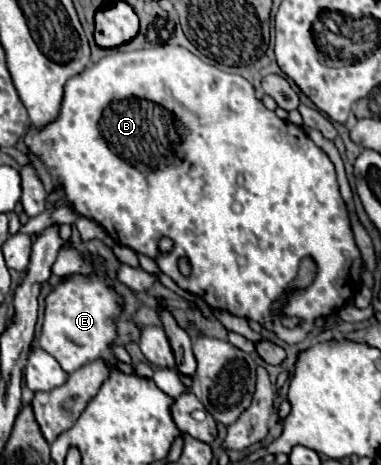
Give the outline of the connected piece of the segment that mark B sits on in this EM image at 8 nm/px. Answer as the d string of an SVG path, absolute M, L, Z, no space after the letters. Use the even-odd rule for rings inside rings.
M165 44L165 46L159 46L159 48L151 48L151 50L117 52L115 56L105 56L99 62L87 66L81 74L69 78L69 82L65 84L65 94L63 94L63 102L61 102L61 108L59 108L59 116L53 122L49 122L47 126L43 126L39 130L33 128L33 132L27 132L25 134L25 146L29 148L31 154L35 154L47 166L53 182L63 190L63 196L67 198L67 202L71 204L75 214L81 214L81 216L97 222L99 226L103 226L107 230L107 234L117 244L127 246L127 248L131 248L137 254L145 254L145 256L155 258L157 266L167 276L171 276L173 282L179 288L183 288L183 290L187 290L191 294L201 296L213 310L225 310L225 312L231 312L235 316L243 316L243 318L255 320L255 322L263 324L265 328L273 330L287 344L301 342L309 334L309 330L313 328L313 320L317 316L327 316L333 310L341 308L359 290L359 268L361 268L363 262L361 262L359 250L357 250L355 240L353 240L347 206L345 206L345 202L343 202L343 198L339 194L335 166L329 160L329 156L319 146L315 146L311 142L311 138L303 132L303 128L299 128L299 126L295 126L295 124L291 124L287 120L277 118L277 114L267 110L261 100L255 102L255 90L243 76L229 74L229 72L223 72L223 70L219 70L215 66L209 66L209 64L201 62L195 54L191 54L183 46ZM163 236L167 236L167 238L171 238L175 242L173 252L167 258L161 258L159 256L159 248L157 248L159 238L163 238ZM305 256L311 256L315 260L317 276L315 276L313 284L307 290L295 292L289 298L289 304L285 306L285 314L287 316L299 316L303 320L303 324L299 324L297 328L283 328L279 324L279 320L275 320L271 316L271 312L269 312L271 310L271 302L275 298L279 298L281 292L285 290L285 286L297 276L299 262ZM179 258L187 258L189 260L189 264L191 264L191 274L189 276L183 276L179 272Z

